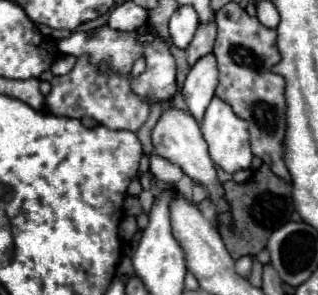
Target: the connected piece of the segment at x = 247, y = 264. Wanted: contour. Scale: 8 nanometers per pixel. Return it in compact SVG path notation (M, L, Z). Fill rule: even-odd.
M243 256L243 258L239 258L239 260L235 262L235 270L237 270L237 274L243 276L243 278L249 278L249 276L251 276L251 266L253 266L251 256Z

